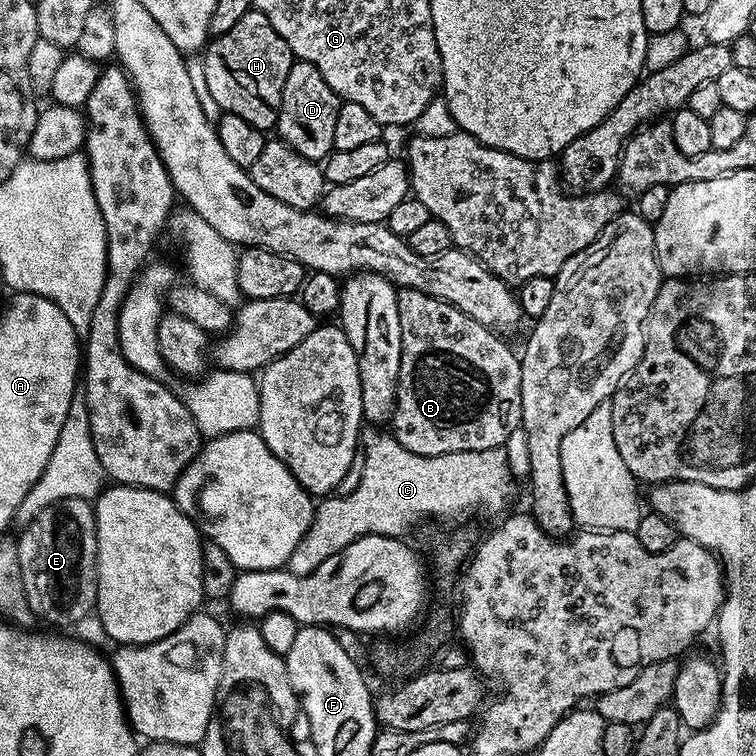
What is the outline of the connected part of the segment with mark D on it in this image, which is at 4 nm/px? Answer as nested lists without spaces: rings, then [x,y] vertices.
[[[296,60],[286,74],[286,86],[282,90],[280,113],[276,119],[275,131],[279,139],[289,144],[302,158],[323,162],[334,150],[334,126],[338,119],[341,99],[318,74],[316,67],[305,60]]]

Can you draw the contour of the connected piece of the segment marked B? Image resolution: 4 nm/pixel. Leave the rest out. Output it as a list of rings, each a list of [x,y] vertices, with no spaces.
[[[401,288],[396,293],[398,298],[398,322],[402,322],[402,366],[398,370],[398,390],[396,391],[396,408],[392,412],[390,431],[396,441],[410,454],[423,456],[441,456],[442,454],[458,454],[466,450],[490,450],[491,448],[504,448],[512,435],[517,435],[522,418],[522,370],[520,369],[520,356],[507,344],[503,335],[492,329],[482,326],[482,322],[474,322],[470,314],[462,314],[452,304],[445,300],[424,294],[422,290]]]

